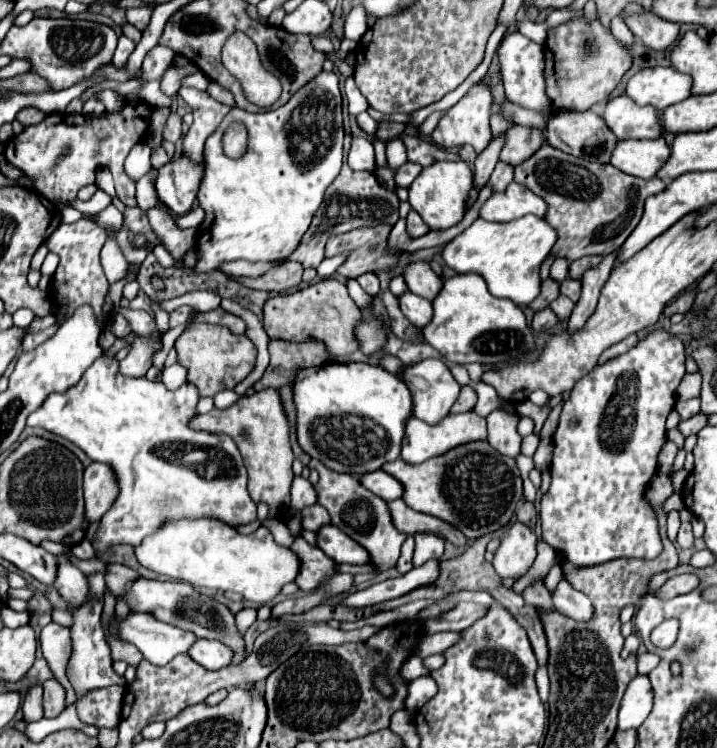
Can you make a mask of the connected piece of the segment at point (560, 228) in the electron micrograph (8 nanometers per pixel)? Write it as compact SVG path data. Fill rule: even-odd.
M547 143L515 167L515 181L537 193L549 205L545 221L557 231L557 241L549 257L563 257L567 261L585 255L605 257L617 251L637 227L645 199L665 189L661 179L645 181L631 177L611 165L577 159Z

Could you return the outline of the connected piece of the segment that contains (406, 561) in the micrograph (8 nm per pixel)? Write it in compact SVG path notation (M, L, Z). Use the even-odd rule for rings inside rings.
M409 535L407 541L405 541L403 547L401 547L401 557L399 557L397 565L395 565L395 569L397 569L401 575L405 575L405 573L409 573L409 571L413 569L413 549L415 549L415 539Z

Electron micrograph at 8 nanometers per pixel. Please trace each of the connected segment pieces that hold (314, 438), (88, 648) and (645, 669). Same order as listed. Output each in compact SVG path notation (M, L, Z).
M325 363L319 367L301 369L293 381L293 403L297 409L299 447L325 467L349 475L365 475L381 469L383 463L399 459L405 421L411 417L413 409L407 385L397 375L369 363Z
M101 573L89 575L89 585L91 591L95 593L95 599L91 605L83 605L79 609L75 609L71 615L75 619L73 627L71 627L71 641L73 641L73 653L69 659L69 667L67 667L67 677L71 681L71 685L75 687L77 697L85 695L91 689L99 689L99 687L109 687L109 685L125 685L125 677L117 675L113 671L113 659L111 659L111 649L105 637L105 631L101 627L101 605L103 605L103 591L105 591L105 579Z
M645 651L645 653L641 653L637 657L637 669L639 669L639 673L649 673L657 663L659 663L659 657L649 653L649 651Z

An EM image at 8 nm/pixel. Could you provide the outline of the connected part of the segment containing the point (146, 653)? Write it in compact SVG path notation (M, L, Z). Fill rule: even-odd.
M129 613L125 619L113 617L109 621L109 633L111 633L111 637L115 637L119 641L135 645L143 653L143 657L147 661L151 661L153 665L167 665L177 653L187 653L189 647L197 641L197 637L193 633L187 633L169 623L163 623L163 621L155 619L151 613Z

